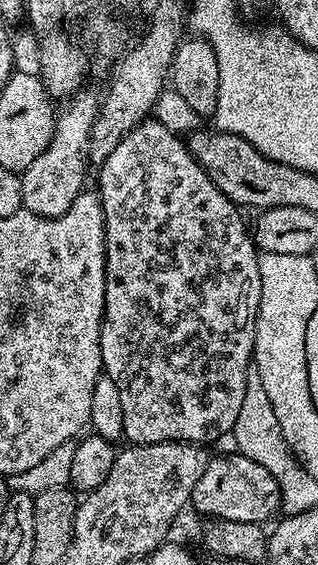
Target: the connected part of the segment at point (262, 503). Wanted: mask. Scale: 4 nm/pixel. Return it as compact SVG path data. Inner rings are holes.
M232 452L232 454L226 457L215 456L209 460L207 467L203 470L202 478L195 482L195 488L192 490L192 498L189 504L197 513L209 520L216 519L263 524L274 513L276 515L280 511L281 494L277 480L267 468L238 452Z

